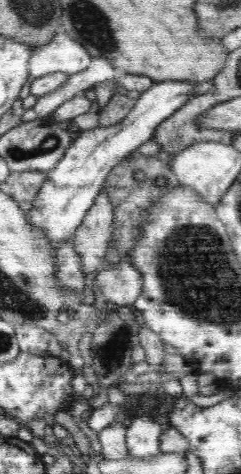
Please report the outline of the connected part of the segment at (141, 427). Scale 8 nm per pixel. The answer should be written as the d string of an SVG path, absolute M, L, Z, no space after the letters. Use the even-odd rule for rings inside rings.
M147 414L133 418L129 430L126 430L128 456L131 458L157 456L161 452L160 436L162 432L159 424L153 418L149 418Z

